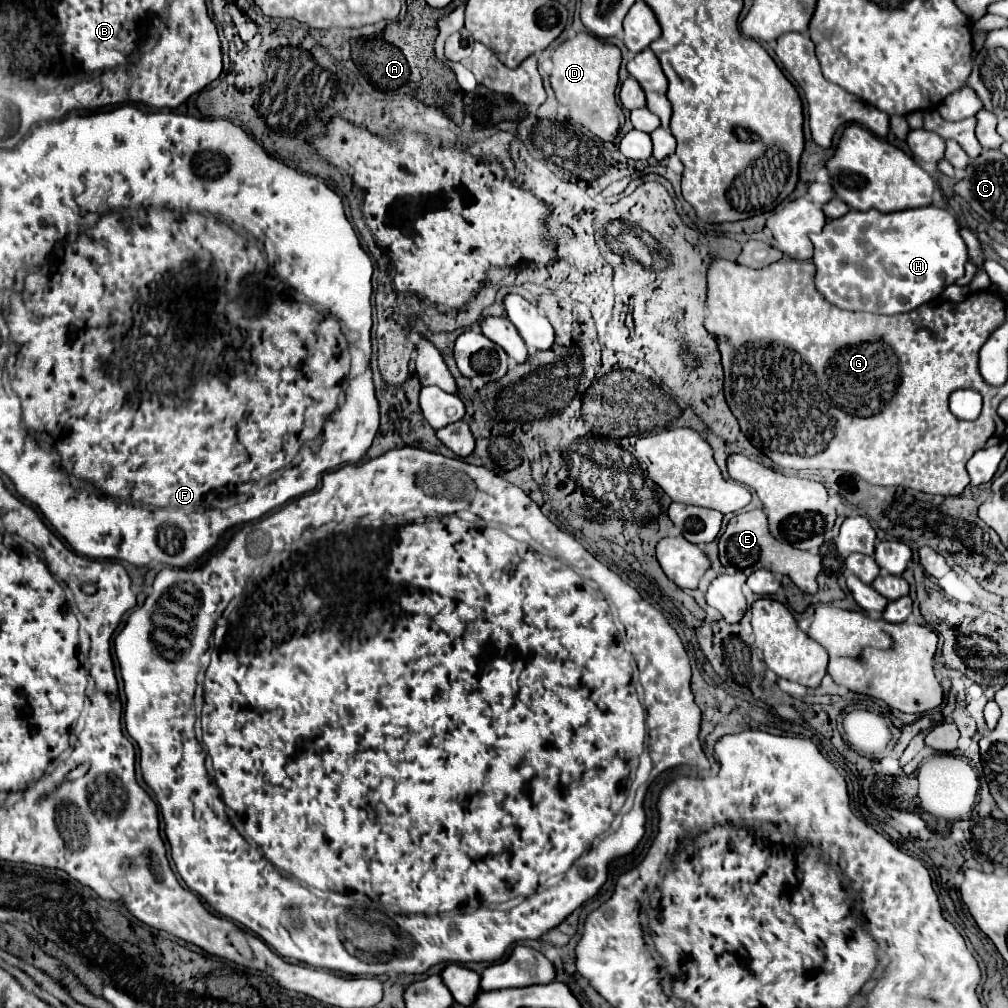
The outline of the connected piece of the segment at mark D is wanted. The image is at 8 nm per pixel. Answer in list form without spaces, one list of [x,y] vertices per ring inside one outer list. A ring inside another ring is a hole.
[[[588,32],[576,34],[572,40],[562,42],[552,56],[550,84],[560,104],[568,106],[570,118],[586,126],[602,140],[614,140],[624,124],[624,112],[616,104],[616,86],[620,70],[620,48],[608,44]]]

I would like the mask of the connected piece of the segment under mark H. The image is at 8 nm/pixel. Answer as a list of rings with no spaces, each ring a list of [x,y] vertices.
[[[926,206],[926,208],[910,208],[910,210],[900,210],[900,212],[878,212],[878,210],[868,210],[868,212],[858,212],[858,210],[850,210],[848,214],[844,214],[842,218],[830,220],[822,232],[818,234],[810,234],[810,240],[814,244],[814,254],[812,254],[812,264],[816,268],[814,272],[814,286],[816,290],[822,294],[822,298],[838,308],[850,310],[850,312],[874,312],[874,314],[900,314],[900,312],[910,312],[926,302],[930,302],[932,298],[936,298],[946,286],[954,284],[954,280],[958,280],[964,274],[964,264],[968,262],[968,248],[966,242],[960,236],[960,228],[954,220],[954,216],[950,212],[946,212],[944,208],[938,206]]]

